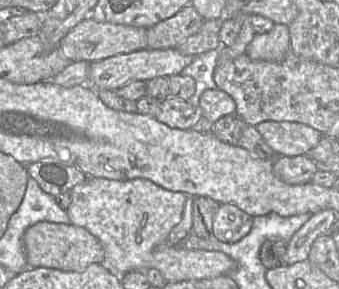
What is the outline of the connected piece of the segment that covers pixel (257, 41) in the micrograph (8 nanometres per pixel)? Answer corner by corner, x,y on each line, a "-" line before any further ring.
275,24
269,32
255,34
245,53
254,61
281,62
290,51
289,27

